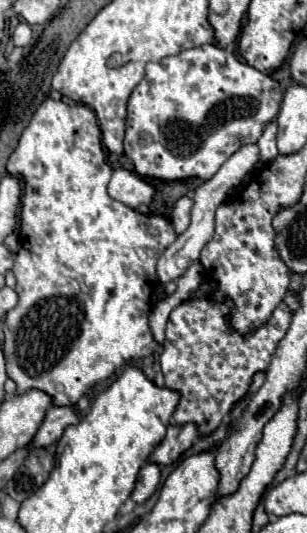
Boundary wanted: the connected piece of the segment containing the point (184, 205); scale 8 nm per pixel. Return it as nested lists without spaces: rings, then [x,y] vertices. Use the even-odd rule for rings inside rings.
[[[183,196],[177,200],[175,208],[173,208],[173,214],[171,214],[171,222],[173,222],[173,228],[177,234],[185,232],[187,226],[189,226],[189,220],[191,220],[191,204],[193,200],[189,196]]]

